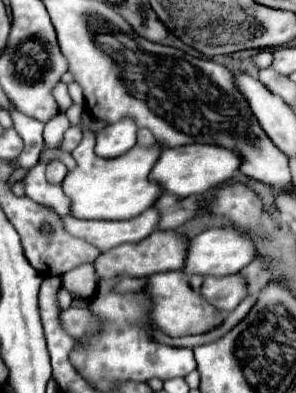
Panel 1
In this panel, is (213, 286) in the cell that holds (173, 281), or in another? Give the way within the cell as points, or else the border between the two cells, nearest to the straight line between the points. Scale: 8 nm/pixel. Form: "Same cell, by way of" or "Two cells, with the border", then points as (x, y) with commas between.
Two cells, with the border (199, 290), (200, 294), (202, 294), (202, 296), (208, 302), (210, 302), (210, 304), (213, 304), (221, 313), (225, 314)

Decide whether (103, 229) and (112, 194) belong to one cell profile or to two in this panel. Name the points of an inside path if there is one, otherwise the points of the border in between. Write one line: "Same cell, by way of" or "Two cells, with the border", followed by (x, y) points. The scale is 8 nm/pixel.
Two cells, with the border (71, 215), (85, 221), (122, 221), (135, 218), (154, 205)

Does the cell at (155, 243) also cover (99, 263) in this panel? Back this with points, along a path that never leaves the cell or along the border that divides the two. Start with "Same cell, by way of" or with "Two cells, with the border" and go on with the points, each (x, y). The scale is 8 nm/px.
Same cell, by way of (125, 257)

